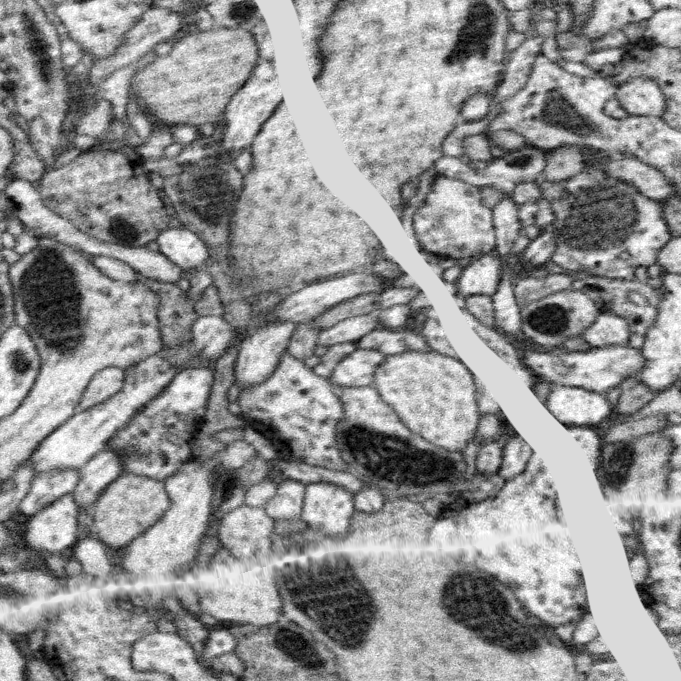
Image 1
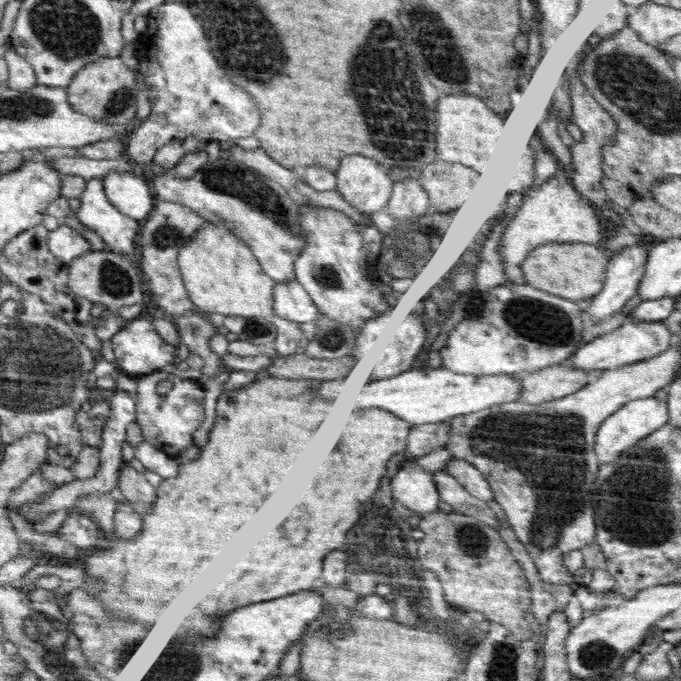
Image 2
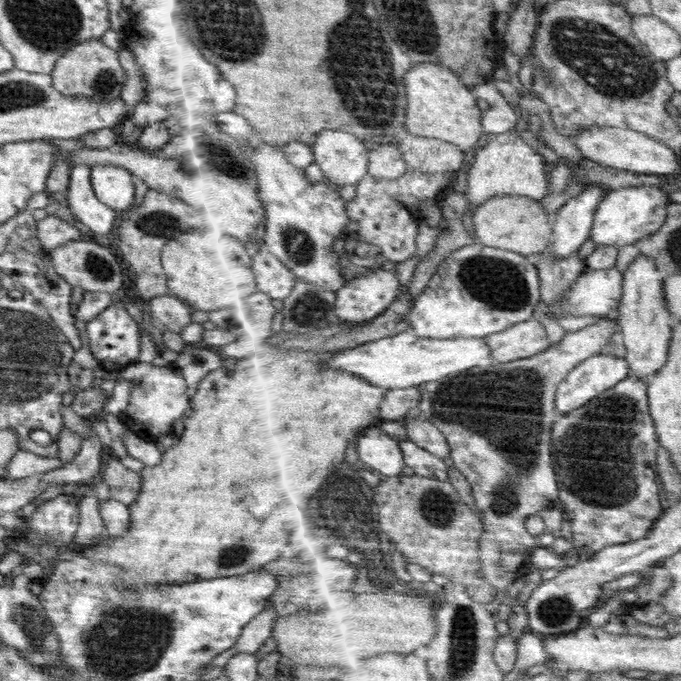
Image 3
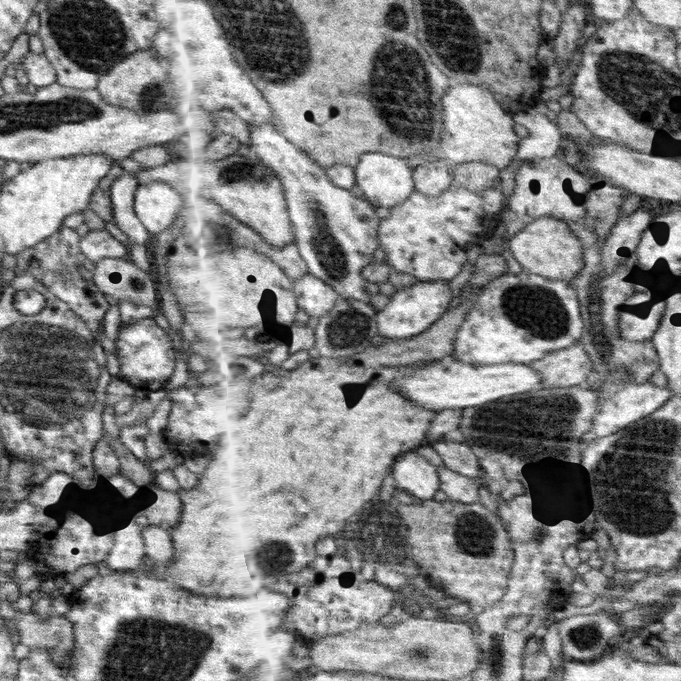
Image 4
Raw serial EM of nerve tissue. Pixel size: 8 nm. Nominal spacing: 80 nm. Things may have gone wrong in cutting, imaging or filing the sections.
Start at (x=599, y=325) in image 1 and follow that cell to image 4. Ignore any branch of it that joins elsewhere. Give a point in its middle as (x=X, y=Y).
(x=98, y=244)

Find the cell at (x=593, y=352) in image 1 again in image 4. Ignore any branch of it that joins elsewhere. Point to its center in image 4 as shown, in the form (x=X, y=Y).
(x=123, y=190)

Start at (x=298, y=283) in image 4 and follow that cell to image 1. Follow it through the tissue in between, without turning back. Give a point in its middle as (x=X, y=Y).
(x=356, y=369)

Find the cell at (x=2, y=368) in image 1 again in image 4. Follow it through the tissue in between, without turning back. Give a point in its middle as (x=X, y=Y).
(x=634, y=402)

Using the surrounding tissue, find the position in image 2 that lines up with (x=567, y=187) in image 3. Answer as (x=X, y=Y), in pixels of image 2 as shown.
(x=621, y=234)

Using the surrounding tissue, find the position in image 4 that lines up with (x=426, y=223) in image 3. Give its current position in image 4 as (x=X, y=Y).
(x=465, y=249)

